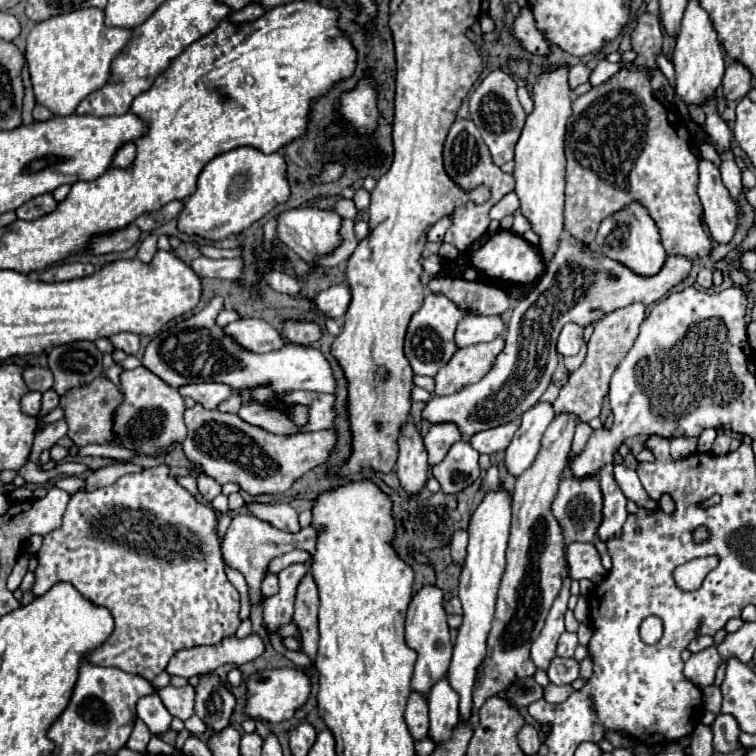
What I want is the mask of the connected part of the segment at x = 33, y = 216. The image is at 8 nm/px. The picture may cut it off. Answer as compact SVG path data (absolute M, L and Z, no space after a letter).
M44 193L36 199L26 201L22 207L18 207L16 215L18 215L18 219L24 219L24 221L36 221L36 219L52 213L56 207L58 207L58 203L54 201L52 193Z

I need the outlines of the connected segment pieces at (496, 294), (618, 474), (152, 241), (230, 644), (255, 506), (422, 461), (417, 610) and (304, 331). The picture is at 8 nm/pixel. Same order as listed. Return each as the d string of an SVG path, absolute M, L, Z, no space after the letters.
M434 277L428 281L434 295L446 295L458 309L474 315L502 315L510 309L510 297L504 289L464 279Z
M614 465L614 479L616 479L616 483L618 483L618 487L622 489L622 493L628 497L628 499L632 499L636 505L648 505L648 507L652 507L652 505L656 505L656 501L652 501L646 493L644 493L644 489L642 489L642 485L640 485L640 479L638 479L638 475L636 475L636 471L634 469L628 469L626 465Z
M148 235L148 237L140 243L136 257L138 257L142 263L150 263L152 257L154 257L154 253L156 253L156 235Z
M250 633L244 639L238 639L236 635L226 637L218 645L208 645L208 647L192 647L192 649L182 649L180 653L174 653L174 657L168 661L166 671L170 675L180 675L180 677L194 677L200 673L210 673L216 671L220 665L244 665L248 661L254 661L264 653L264 641L260 635Z
M250 503L246 509L256 515L258 519L270 523L276 529L288 531L288 533L298 533L298 513L288 505L288 503L276 503L276 505L264 505L264 503Z
M408 421L402 427L398 443L400 443L400 457L396 463L396 473L398 473L402 489L410 497L416 497L426 487L426 479L428 479L428 461L426 459L428 457L426 457L422 437L412 421Z
M434 585L422 587L420 593L412 599L408 613L406 613L406 645L418 653L414 677L412 677L412 691L418 691L426 699L428 699L434 683L440 681L442 677L446 677L448 665L452 659L452 641L450 641L450 633L448 633L442 597L444 597L444 593L438 587L434 587Z
M292 319L284 323L284 337L288 341L294 341L298 345L308 345L316 339L320 339L322 331L316 323L306 321L306 319Z

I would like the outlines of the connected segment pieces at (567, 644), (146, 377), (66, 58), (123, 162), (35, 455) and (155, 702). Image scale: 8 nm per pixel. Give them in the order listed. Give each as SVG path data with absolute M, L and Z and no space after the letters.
M564 631L564 633L560 635L560 639L558 639L558 655L560 655L560 657L572 657L576 647L578 647L576 633Z
M136 367L132 371L120 373L120 391L124 401L116 407L112 415L114 445L136 451L138 457L160 457L170 445L180 445L186 437L184 425L184 399L178 389L166 385L146 367Z
M78 9L34 25L26 43L26 59L36 101L56 115L72 115L76 105L102 89L110 77L110 65L130 41L132 29L106 27L102 9Z
M126 143L124 147L118 149L118 153L116 153L112 165L118 167L118 169L126 169L126 167L132 165L134 157L136 157L136 145L134 145L134 143Z
M64 419L46 425L46 427L36 435L36 439L34 439L34 447L32 447L30 459L32 459L34 463L38 463L40 453L46 451L46 449L50 449L52 445L56 445L56 441L58 441L60 437L64 437L66 433L68 433L68 425L66 425Z
M156 693L142 697L136 703L136 713L148 725L150 733L154 733L154 735L168 731L170 721L172 721L172 715L168 713L168 709L164 709L164 705Z

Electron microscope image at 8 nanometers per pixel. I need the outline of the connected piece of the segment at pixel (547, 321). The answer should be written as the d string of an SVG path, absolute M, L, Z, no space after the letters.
M564 233L560 249L546 267L544 275L538 279L532 293L520 299L510 311L506 347L490 373L482 381L466 385L452 395L432 395L422 409L422 419L426 419L430 425L454 423L466 439L480 431L520 419L524 411L536 405L552 381L552 373L558 363L556 339L566 323L572 321L584 327L598 321L602 315L636 301L652 305L660 301L674 285L684 281L690 271L690 259L670 255L656 275L638 275L610 257L588 257L588 253L580 253L580 249L576 249L576 239Z

